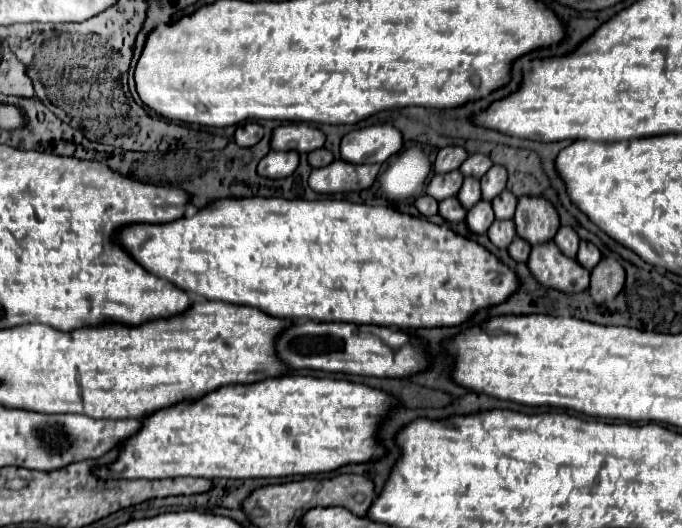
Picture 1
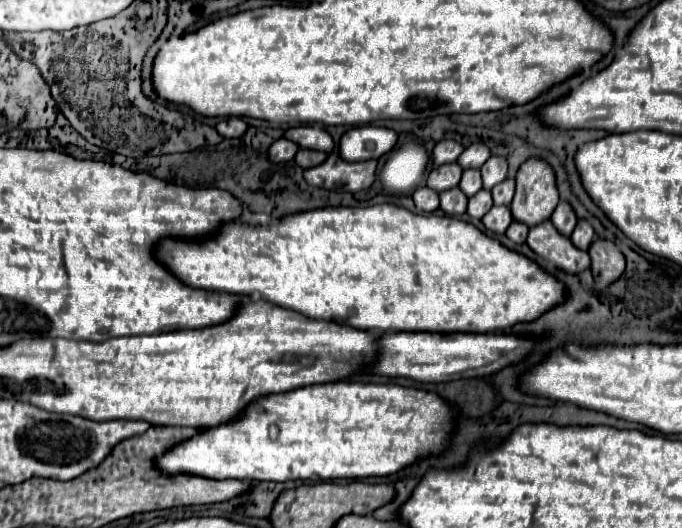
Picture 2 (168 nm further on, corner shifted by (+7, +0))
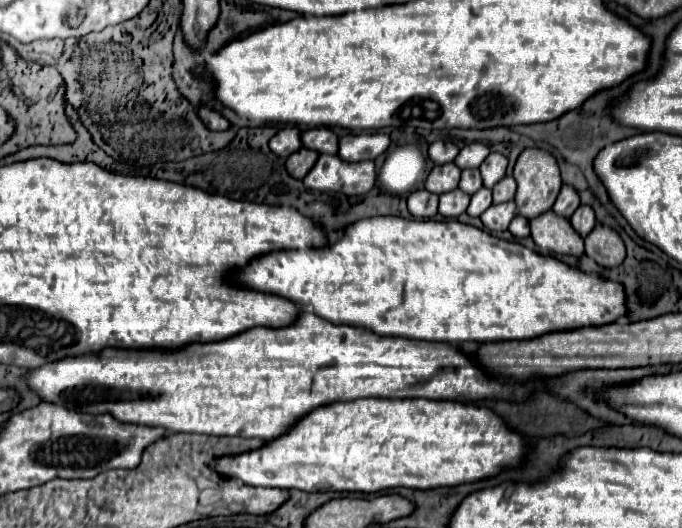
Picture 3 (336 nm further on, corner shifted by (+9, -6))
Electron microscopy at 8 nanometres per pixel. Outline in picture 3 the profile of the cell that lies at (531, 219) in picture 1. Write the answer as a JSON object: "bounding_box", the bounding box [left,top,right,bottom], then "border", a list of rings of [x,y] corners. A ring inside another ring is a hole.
{"bounding_box":[514,148,562,220],"border":[[[536,148],[524,150],[518,156],[514,178],[518,184],[514,198],[518,214],[528,220],[548,212],[554,206],[556,196],[562,188],[554,156]]]}

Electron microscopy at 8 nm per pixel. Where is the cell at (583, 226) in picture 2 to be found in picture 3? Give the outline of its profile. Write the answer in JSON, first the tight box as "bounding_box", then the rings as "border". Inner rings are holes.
{"bounding_box":[570,206,596,238],"border":[[[580,206],[580,208],[574,212],[574,216],[570,218],[570,224],[572,224],[572,228],[574,228],[582,238],[586,238],[586,236],[590,234],[590,230],[594,228],[594,224],[596,224],[592,208],[590,208],[590,206]]]}

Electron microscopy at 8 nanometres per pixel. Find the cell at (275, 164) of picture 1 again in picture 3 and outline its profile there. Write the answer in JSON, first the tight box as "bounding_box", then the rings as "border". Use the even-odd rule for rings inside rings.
{"bounding_box":[270,130,300,158],"border":[[[280,130],[272,140],[270,140],[270,150],[276,156],[288,158],[292,152],[300,148],[300,132],[298,130]]]}

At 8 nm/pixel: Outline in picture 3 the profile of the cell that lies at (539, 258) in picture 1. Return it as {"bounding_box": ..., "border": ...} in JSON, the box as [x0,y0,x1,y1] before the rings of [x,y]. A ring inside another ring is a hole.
{"bounding_box":[530,210,584,256],"border":[[[552,210],[530,220],[532,240],[538,248],[556,256],[584,256],[584,240],[570,228],[568,220],[562,220]]]}

